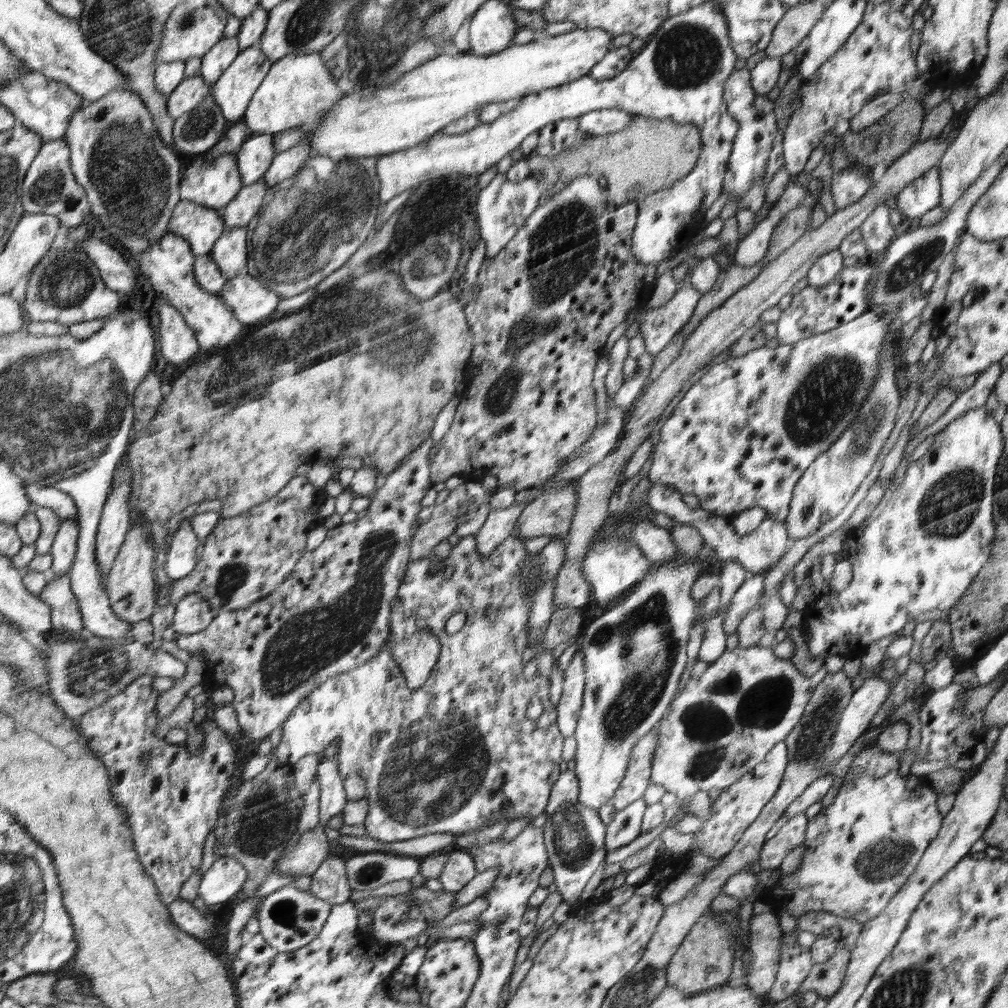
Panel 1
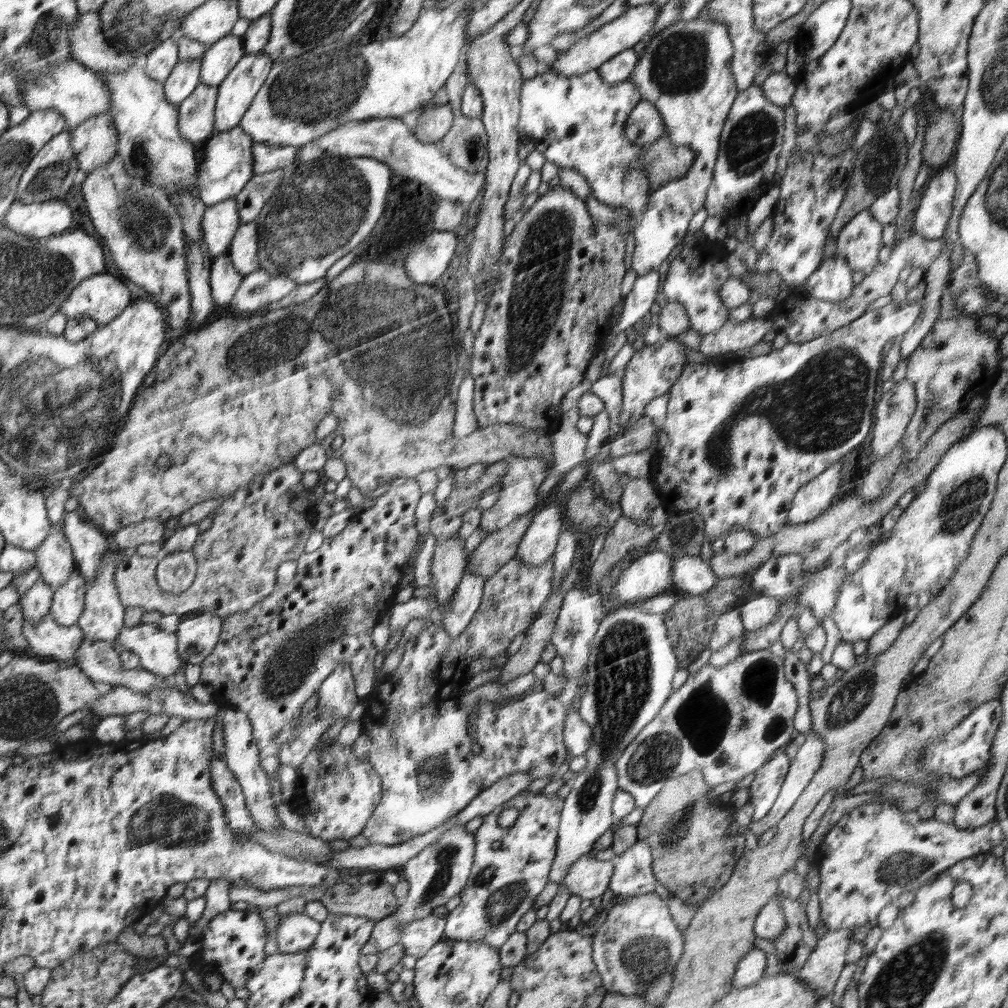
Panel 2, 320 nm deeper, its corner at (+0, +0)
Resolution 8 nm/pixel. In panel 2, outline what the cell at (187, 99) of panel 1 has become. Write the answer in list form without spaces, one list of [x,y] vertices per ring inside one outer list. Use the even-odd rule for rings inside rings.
[[[201,57],[194,58],[190,62],[179,60],[178,64],[174,66],[172,74],[163,83],[168,102],[179,106],[195,92],[195,89],[202,82],[202,63],[200,60]]]

